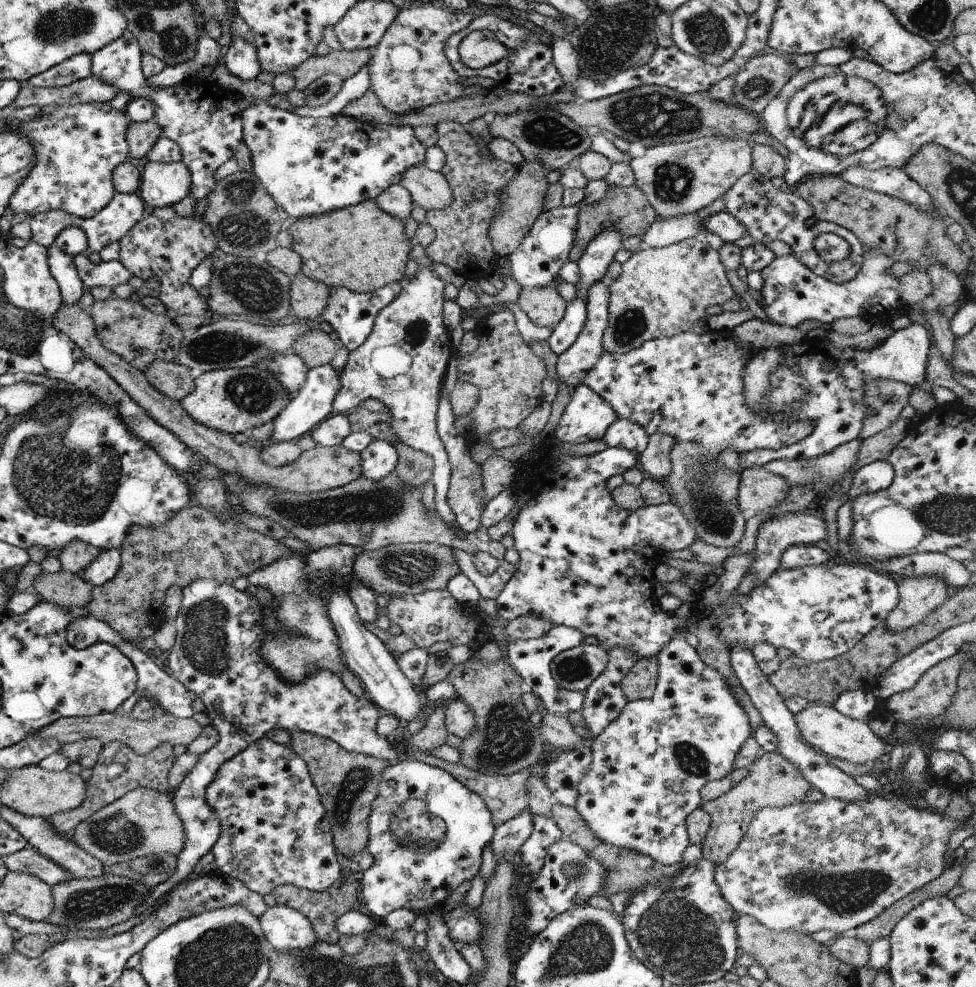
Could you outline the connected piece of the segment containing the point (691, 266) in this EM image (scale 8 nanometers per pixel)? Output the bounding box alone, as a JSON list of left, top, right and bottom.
[602,237,734,354]

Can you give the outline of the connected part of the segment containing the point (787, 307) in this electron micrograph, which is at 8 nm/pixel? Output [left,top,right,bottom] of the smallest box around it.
[759,248,903,327]

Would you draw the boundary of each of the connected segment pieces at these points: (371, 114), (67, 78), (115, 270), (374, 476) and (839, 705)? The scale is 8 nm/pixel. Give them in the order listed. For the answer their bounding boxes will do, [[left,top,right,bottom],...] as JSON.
[[340,88,397,125],[27,54,91,88],[73,254,132,289],[359,440,397,482],[832,690,877,721]]

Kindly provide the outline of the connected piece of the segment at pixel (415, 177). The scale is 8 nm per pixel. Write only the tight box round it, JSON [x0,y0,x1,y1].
[399,165,453,210]

